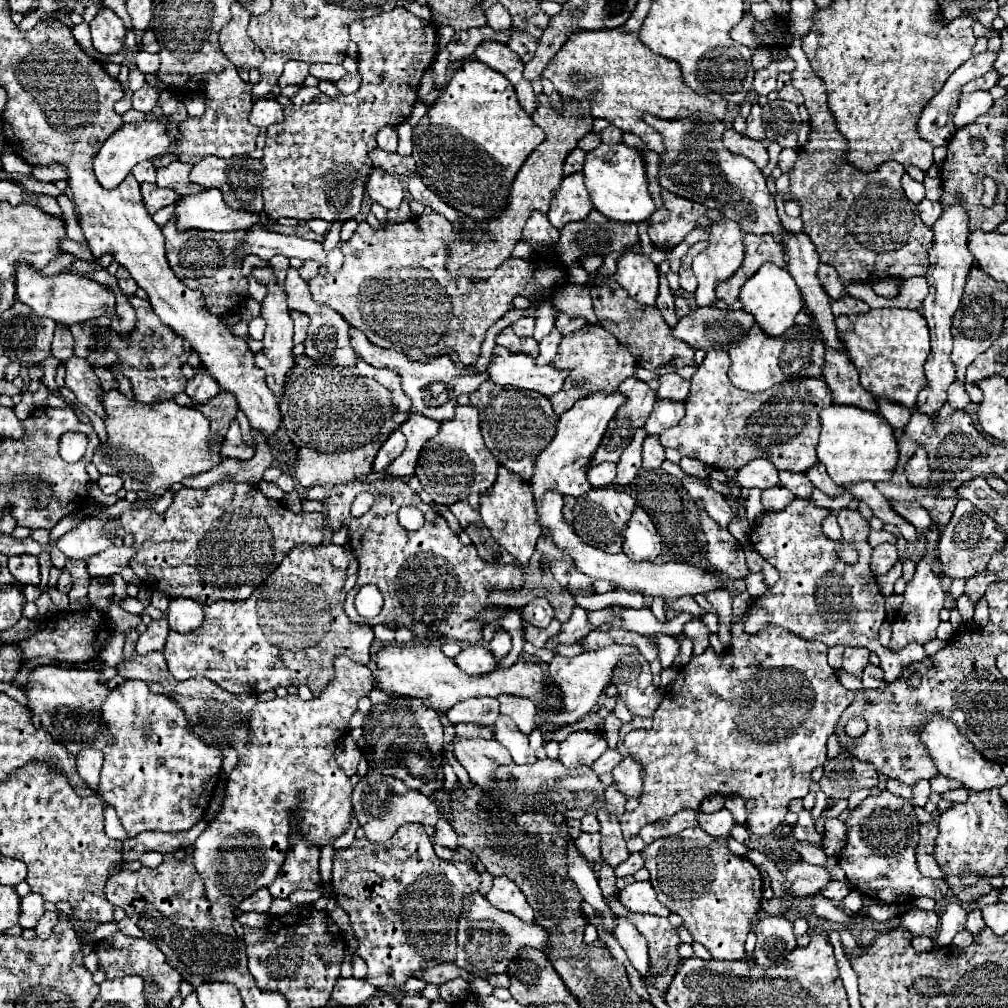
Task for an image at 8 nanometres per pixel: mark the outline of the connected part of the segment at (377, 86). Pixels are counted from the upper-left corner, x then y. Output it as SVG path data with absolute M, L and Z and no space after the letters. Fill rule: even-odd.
M402 6L372 18L354 20L350 24L350 40L358 46L358 72L362 76L360 88L354 94L342 94L338 98L320 94L312 104L306 106L288 104L284 106L284 122L268 126L262 156L262 196L266 198L264 212L268 220L322 218L326 222L346 222L356 218L362 206L364 186L372 170L368 152L376 148L376 134L380 128L398 126L410 116L418 98L420 78L426 70L430 70L438 52L436 36L438 30L430 20L420 20Z

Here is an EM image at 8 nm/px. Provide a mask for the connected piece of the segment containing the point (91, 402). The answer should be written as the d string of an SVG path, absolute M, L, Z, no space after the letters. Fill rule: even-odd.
M72 356L64 362L64 368L66 368L66 388L70 388L84 406L88 406L102 418L104 410L98 400L102 394L102 386L88 360Z

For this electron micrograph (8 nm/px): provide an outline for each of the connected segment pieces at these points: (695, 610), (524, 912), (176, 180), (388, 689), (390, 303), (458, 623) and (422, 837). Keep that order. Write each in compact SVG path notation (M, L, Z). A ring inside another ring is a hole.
M686 596L686 598L678 598L678 600L672 600L670 608L672 608L672 610L680 610L680 612L688 612L688 614L694 614L696 618L702 618L702 616L704 616L702 608L700 608L690 596Z
M506 876L494 878L492 888L486 894L486 898L492 906L518 916L522 922L530 922L530 924L534 922L534 910L530 908L530 904L526 902L526 896L510 878Z
M174 160L174 162L170 162L166 168L158 168L158 170L156 170L156 178L158 178L156 184L162 186L162 188L174 190L174 192L180 194L180 196L184 196L184 194L196 194L196 192L200 192L200 190L204 190L204 188L198 186L198 184L192 184L192 182L188 180L190 168L192 168L190 164Z
M386 644L384 648L378 650L376 654L376 666L378 670L374 672L374 686L382 692L386 692L388 696L406 696L406 698L418 698L422 700L424 706L446 714L456 702L462 702L470 696L492 696L496 698L498 694L516 694L516 696L526 696L532 698L534 702L542 702L542 706L546 706L546 682L544 682L544 670L540 664L532 664L532 662L522 662L518 660L512 668L496 668L494 674L488 674L486 678L472 678L468 674L464 674L460 668L456 668L452 658L446 658L440 650L440 644Z
M422 214L410 218L402 224L390 228L372 228L366 222L360 222L358 230L350 240L342 242L344 264L338 272L316 274L308 280L310 294L314 302L326 304L336 310L352 328L358 328L366 338L382 348L394 348L404 352L412 360L422 360L426 356L456 354L464 366L470 366L480 356L480 344L486 330L496 324L510 308L516 296L530 296L534 292L558 290L566 282L566 270L560 264L552 266L552 260L520 260L510 258L498 266L486 282L468 282L464 276L452 276L448 280L446 260L448 260L448 238L452 236L452 224L442 214Z
M402 478L336 484L330 490L326 508L328 526L334 532L342 526L350 528L350 546L358 558L358 582L348 592L344 606L348 618L356 624L384 624L392 630L408 628L418 636L440 632L446 638L476 644L482 640L484 628L484 624L478 622L478 614L486 608L502 608L490 604L488 594L492 590L520 590L526 584L526 576L520 568L488 564L478 556L474 544L464 546L446 520L424 504ZM360 492L372 492L376 500L364 516L354 518L350 506ZM402 506L416 506L424 514L424 526L420 530L408 532L398 524L396 514ZM366 584L374 584L384 596L384 608L376 618L362 618L354 608L354 596Z
M404 824L386 842L368 842L366 838L354 840L348 850L334 856L332 888L338 906L348 914L352 932L358 940L356 956L368 966L368 982L380 988L384 984L400 986L416 970L432 968L442 962L450 962L456 954L456 918L460 914L460 902L464 894L478 890L480 874L468 862L448 862L434 854L432 842L420 824Z

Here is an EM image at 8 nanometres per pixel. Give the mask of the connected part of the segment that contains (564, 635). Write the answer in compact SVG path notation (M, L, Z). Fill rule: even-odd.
M574 608L570 620L568 620L566 624L562 624L558 636L550 638L544 648L556 652L556 646L558 646L558 644L568 644L568 646L570 646L570 644L576 644L576 642L580 642L582 638L586 638L588 632L590 632L588 612L582 610L582 608Z

